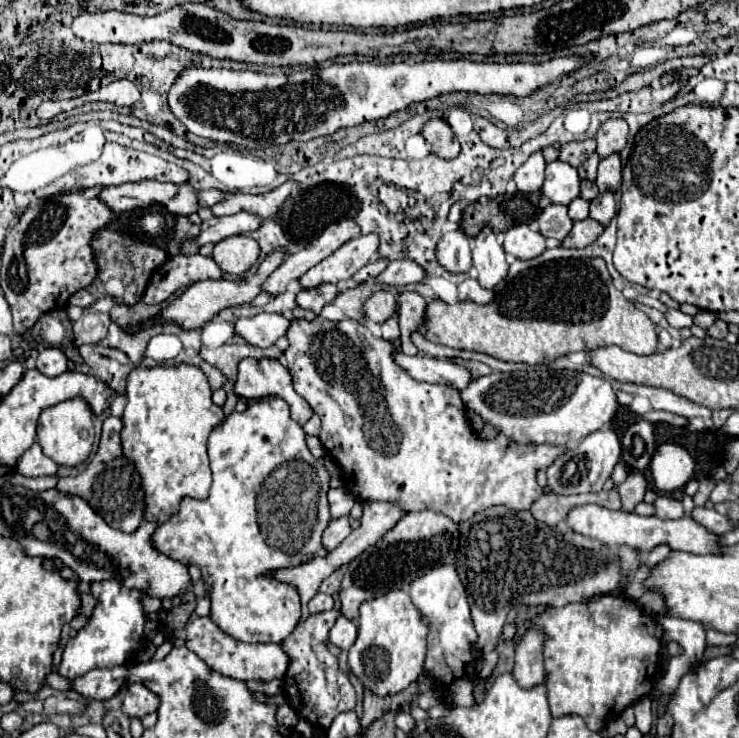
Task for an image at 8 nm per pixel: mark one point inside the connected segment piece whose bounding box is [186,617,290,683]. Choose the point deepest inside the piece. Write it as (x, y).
(264, 661)

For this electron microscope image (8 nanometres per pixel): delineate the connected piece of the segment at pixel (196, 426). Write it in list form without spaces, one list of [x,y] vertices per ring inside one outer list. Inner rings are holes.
[[[158,365],[158,367],[136,367],[126,379],[126,409],[124,409],[124,429],[122,429],[122,451],[128,461],[134,463],[142,489],[144,489],[144,521],[162,525],[172,515],[178,513],[178,505],[184,497],[206,499],[212,471],[206,455],[208,435],[214,427],[222,425],[224,413],[222,407],[212,403],[212,389],[206,381],[206,375],[198,367],[190,365]]]

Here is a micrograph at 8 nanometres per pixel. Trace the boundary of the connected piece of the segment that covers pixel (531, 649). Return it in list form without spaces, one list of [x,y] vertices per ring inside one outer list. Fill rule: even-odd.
[[[528,629],[516,645],[514,679],[522,689],[532,689],[544,681],[544,637],[538,629]]]

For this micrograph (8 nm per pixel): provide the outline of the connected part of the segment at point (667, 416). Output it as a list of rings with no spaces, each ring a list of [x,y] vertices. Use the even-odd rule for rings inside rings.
[[[650,411],[644,415],[646,421],[652,421],[652,423],[668,423],[668,425],[674,425],[674,427],[682,427],[682,423],[686,423],[686,419],[682,419],[680,415],[674,415],[674,413],[666,413],[666,411]]]

